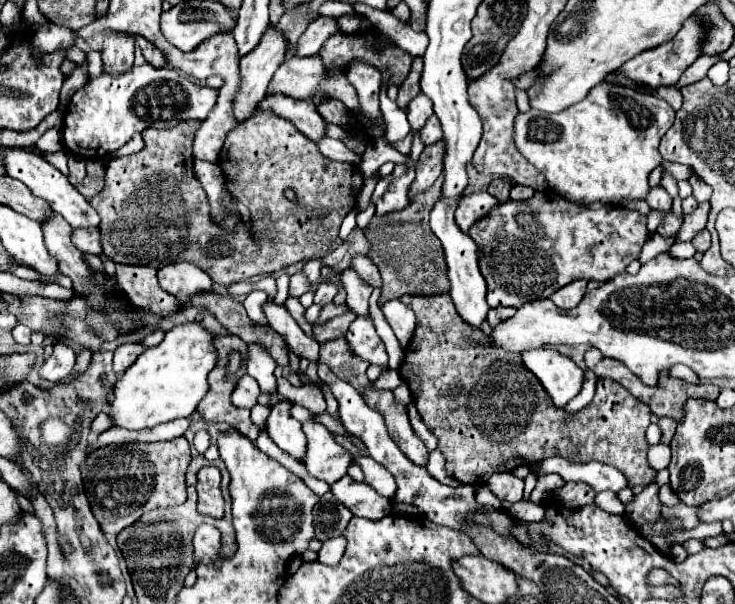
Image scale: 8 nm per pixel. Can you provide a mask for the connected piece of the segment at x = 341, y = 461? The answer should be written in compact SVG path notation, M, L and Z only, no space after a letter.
M292 406L292 416L302 422L304 434L308 438L308 450L302 456L302 464L310 476L332 484L346 474L350 464L350 452L338 446L332 434L322 434L322 424L312 422L312 412L302 406Z

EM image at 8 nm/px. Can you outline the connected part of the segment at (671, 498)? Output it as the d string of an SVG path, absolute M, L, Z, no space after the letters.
M664 484L662 488L660 488L660 502L662 504L666 504L666 506L674 506L674 504L678 504L680 500L678 500L678 496L676 496L676 492L672 492L672 488L670 488L670 484Z

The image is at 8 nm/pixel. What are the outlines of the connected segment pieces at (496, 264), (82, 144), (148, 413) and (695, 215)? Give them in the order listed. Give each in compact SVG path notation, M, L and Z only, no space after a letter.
M548 190L534 192L530 200L522 200L522 202L508 200L502 202L494 212L490 212L486 220L480 220L478 224L474 224L474 228L470 228L468 234L470 238L474 238L480 250L480 272L488 284L486 300L490 308L498 308L498 306L520 308L526 302L550 298L558 288L578 278L606 282L616 274L622 274L626 266L638 258L642 244L650 236L650 232L646 230L646 216L640 218L638 210L596 202L590 206L568 204L560 212L560 200L564 198Z
M150 64L144 66L134 66L126 76L106 76L106 72L96 78L86 82L70 100L70 110L64 114L64 146L82 158L104 158L106 154L116 152L122 148L136 132L142 132L144 128L174 128L178 122L184 120L206 120L208 114L212 112L218 92L214 88L198 86L192 80L184 78L178 70L170 68L154 68Z
M196 322L178 324L166 332L158 346L146 348L116 380L108 416L112 418L114 426L128 430L142 430L176 418L188 418L208 392L206 378L214 364L216 352L212 346L212 334Z
M708 202L698 204L698 208L684 218L682 228L680 228L678 236L676 236L676 242L690 242L700 230L704 230L706 220L708 220L708 212L710 212L710 204Z

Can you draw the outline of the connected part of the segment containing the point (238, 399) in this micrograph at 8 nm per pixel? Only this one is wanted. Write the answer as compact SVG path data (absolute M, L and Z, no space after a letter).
M242 376L236 384L236 390L232 394L232 402L240 408L252 408L258 400L258 394L260 394L260 388L258 388L258 382L252 378L252 376Z

